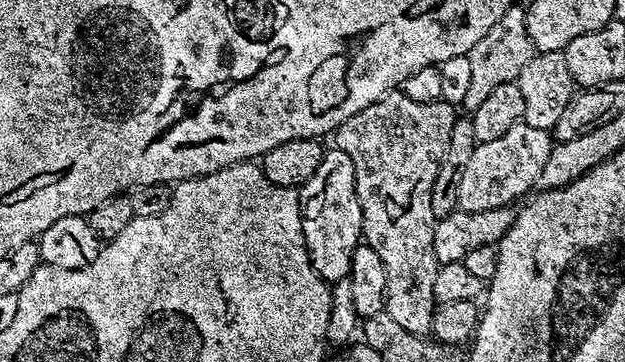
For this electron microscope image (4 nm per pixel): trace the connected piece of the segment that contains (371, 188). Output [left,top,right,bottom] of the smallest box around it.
[333,89,457,337]

